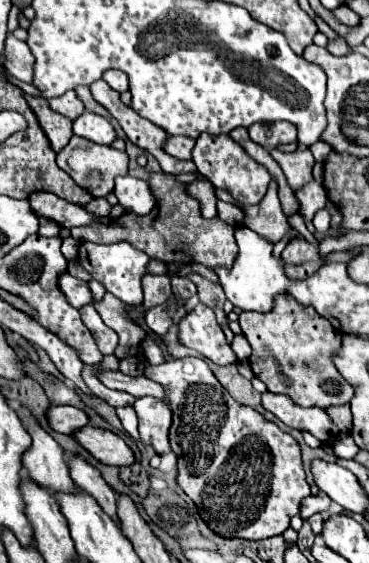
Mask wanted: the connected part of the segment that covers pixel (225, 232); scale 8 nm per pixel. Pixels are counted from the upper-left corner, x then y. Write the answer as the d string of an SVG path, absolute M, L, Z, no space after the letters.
M151 172L149 186L157 200L155 208L145 216L123 214L125 220L111 220L109 224L89 224L71 230L71 236L79 242L89 240L97 244L111 244L111 242L129 242L131 246L147 252L153 260L161 260L165 264L175 262L197 262L215 270L217 266L231 268L237 252L235 244L235 228L219 218L207 220L201 216L201 204L185 192L185 184L177 182L173 174L167 172Z

